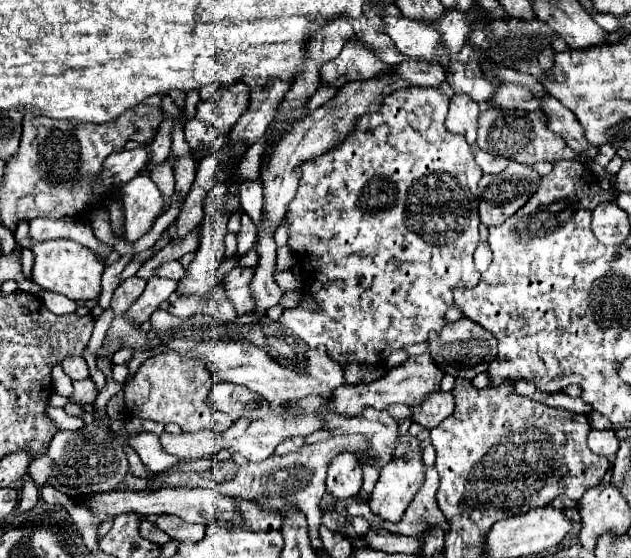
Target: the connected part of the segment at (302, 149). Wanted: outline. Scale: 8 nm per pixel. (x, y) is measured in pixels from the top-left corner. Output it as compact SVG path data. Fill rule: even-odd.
M417 59L403 61L397 67L393 67L393 71L381 73L367 81L349 81L343 87L339 87L339 93L333 99L329 99L319 109L309 113L307 119L303 119L303 123L299 123L299 127L293 127L291 131L287 131L287 135L283 135L283 139L279 139L279 143L275 143L275 147L271 147L271 159L261 161L261 175L259 175L261 187L263 187L263 215L261 215L261 225L259 225L259 233L257 233L257 241L255 241L259 261L257 261L253 279L251 279L251 299L255 301L253 313L257 317L263 317L269 307L277 305L277 301L283 293L273 279L273 271L275 271L275 263L277 263L277 243L275 243L273 235L275 235L277 227L281 225L281 221L285 219L289 201L295 197L299 175L301 175L301 165L309 159L315 159L315 157L331 151L337 145L341 145L355 131L359 117L365 113L379 111L383 105L383 99L387 95L391 95L393 91L409 87L409 85L439 87L443 81L445 81L445 67L417 61Z

